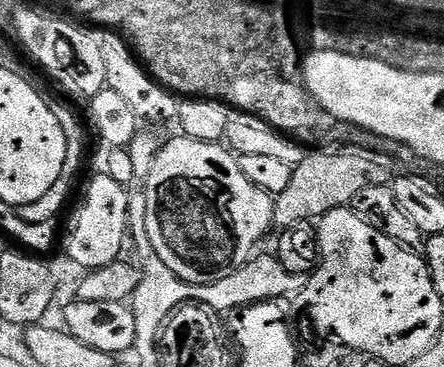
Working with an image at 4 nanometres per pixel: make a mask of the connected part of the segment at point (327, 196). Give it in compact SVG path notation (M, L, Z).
M344 148L341 152L316 152L305 155L302 163L292 169L290 186L275 197L273 225L283 230L296 224L319 221L330 210L351 205L362 190L375 184L391 185L392 164L380 152L368 148Z

